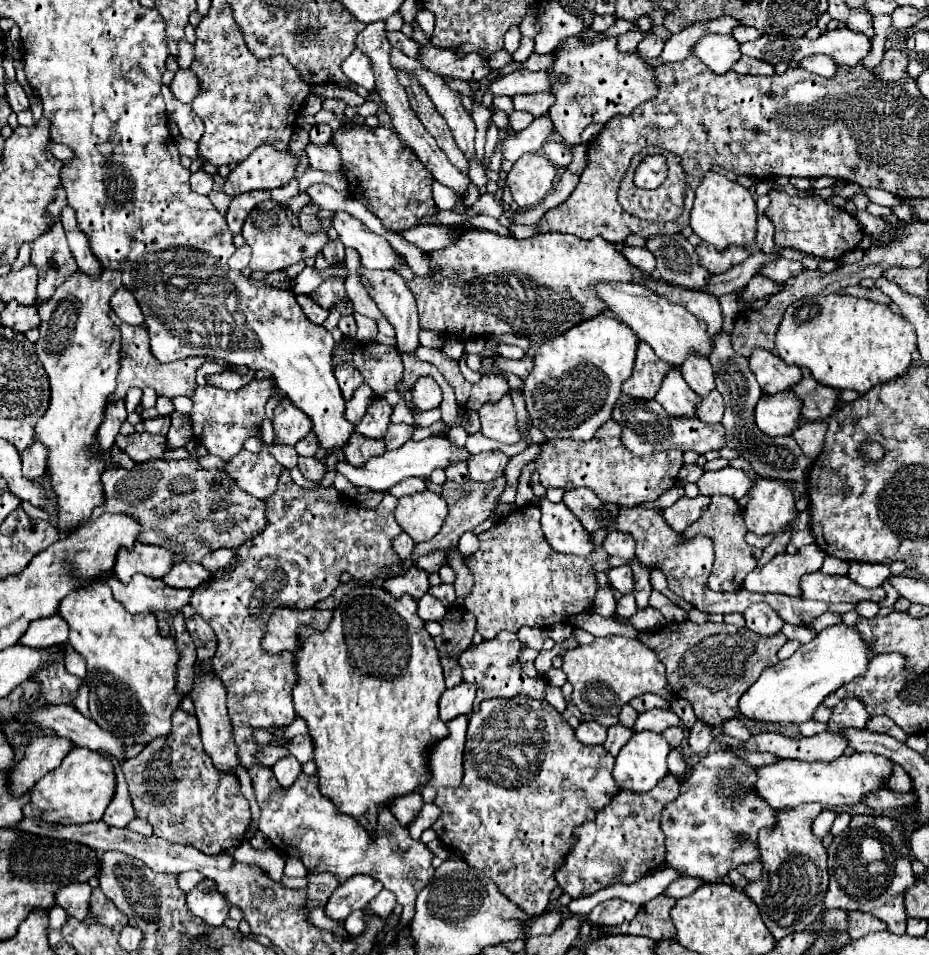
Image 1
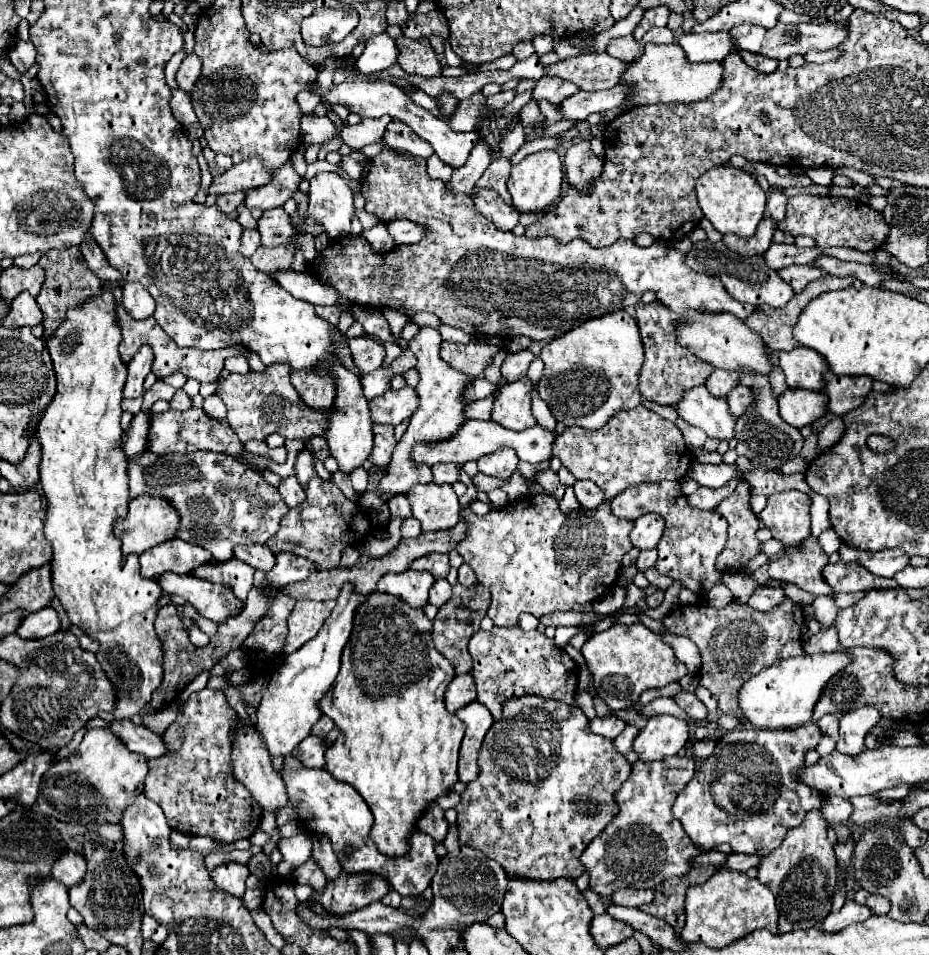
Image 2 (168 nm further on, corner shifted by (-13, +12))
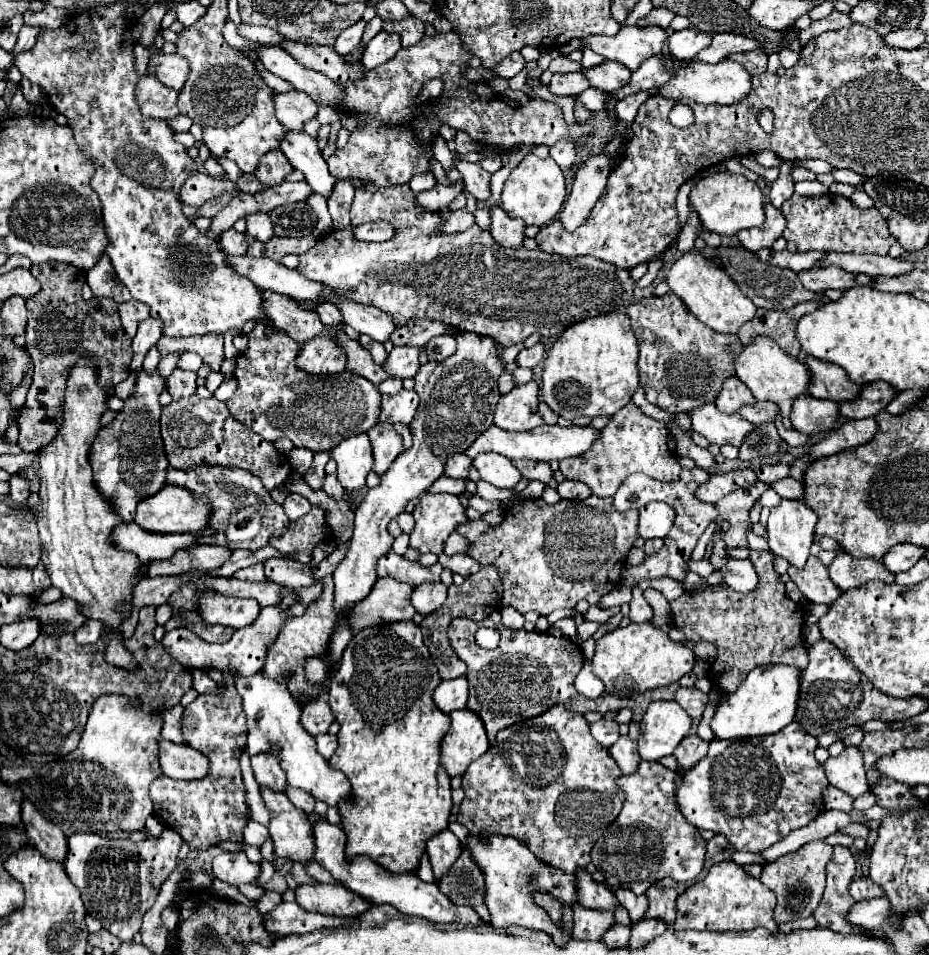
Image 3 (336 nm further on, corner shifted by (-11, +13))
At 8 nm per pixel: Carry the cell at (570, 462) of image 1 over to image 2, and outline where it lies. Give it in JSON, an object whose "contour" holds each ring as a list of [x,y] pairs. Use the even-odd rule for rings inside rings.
{"contour":[[[643,404],[633,410],[617,412],[597,432],[565,428],[553,442],[553,456],[557,456],[577,480],[593,480],[605,492],[607,500],[641,482],[681,480],[691,466],[691,456],[681,430]]]}

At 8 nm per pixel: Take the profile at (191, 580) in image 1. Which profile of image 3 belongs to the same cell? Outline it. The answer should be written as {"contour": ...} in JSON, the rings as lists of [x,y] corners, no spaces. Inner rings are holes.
{"contour":[[[255,565],[255,567],[247,567],[247,569],[241,569],[235,573],[237,579],[241,581],[257,581],[257,583],[263,583],[263,581],[269,581],[265,577],[265,571],[263,571],[263,565]]]}

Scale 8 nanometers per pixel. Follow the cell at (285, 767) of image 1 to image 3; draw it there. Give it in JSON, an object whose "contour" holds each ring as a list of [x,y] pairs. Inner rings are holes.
{"contour":[[[329,733],[317,735],[315,741],[317,741],[317,753],[323,755],[325,759],[329,759],[337,749],[337,737],[335,735],[329,735]]]}

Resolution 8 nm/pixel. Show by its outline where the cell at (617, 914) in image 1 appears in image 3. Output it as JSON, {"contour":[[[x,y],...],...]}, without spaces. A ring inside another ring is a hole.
{"contour":[[[617,889],[615,897],[617,897],[619,905],[623,905],[627,909],[631,923],[637,923],[643,919],[643,915],[647,911],[647,897],[645,895],[635,895],[633,891],[627,891],[627,889]]]}

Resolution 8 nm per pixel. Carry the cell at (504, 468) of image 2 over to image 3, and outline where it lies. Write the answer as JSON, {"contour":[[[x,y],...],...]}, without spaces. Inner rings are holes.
{"contour":[[[481,453],[473,459],[473,465],[477,467],[483,481],[487,481],[499,489],[513,489],[521,479],[519,469],[503,455]]]}

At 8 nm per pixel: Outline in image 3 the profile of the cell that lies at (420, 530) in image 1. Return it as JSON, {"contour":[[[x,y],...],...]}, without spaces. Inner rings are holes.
{"contour":[[[423,493],[419,505],[413,511],[415,527],[409,533],[409,547],[419,553],[443,553],[447,537],[457,525],[467,523],[459,497],[453,495],[431,495]]]}

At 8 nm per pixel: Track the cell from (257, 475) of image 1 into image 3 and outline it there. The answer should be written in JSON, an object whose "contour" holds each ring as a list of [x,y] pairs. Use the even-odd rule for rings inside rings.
{"contour":[[[289,493],[287,499],[285,499],[285,503],[283,503],[283,509],[285,509],[285,513],[287,513],[287,517],[289,517],[291,521],[297,521],[297,519],[301,519],[303,515],[309,513],[311,503],[309,503],[303,495]]]}

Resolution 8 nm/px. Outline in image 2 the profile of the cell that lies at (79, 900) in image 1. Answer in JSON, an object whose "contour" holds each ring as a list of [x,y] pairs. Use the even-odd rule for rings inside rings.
{"contour":[[[67,852],[65,856],[61,856],[57,864],[53,864],[51,876],[61,884],[65,884],[67,888],[71,888],[73,884],[79,884],[85,880],[85,872],[87,872],[85,860],[73,852]]]}

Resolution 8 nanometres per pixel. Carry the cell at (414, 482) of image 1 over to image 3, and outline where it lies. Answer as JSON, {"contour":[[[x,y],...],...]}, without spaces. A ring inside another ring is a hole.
{"contour":[[[457,453],[451,459],[447,459],[445,463],[445,475],[451,479],[467,479],[469,467],[471,467],[471,457],[467,457],[465,453]]]}

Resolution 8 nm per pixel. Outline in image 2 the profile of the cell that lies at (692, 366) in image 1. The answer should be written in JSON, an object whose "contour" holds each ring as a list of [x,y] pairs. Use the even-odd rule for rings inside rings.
{"contour":[[[715,368],[705,386],[707,386],[707,390],[709,390],[713,396],[727,396],[729,388],[733,388],[733,386],[737,386],[737,384],[739,384],[739,372]]]}

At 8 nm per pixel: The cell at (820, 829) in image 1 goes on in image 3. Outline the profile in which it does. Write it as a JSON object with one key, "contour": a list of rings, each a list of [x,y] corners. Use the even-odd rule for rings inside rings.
{"contour":[[[841,845],[833,847],[833,859],[827,865],[827,887],[823,899],[813,911],[817,927],[831,929],[835,933],[873,935],[871,931],[847,921],[847,913],[855,905],[855,899],[851,899],[849,895],[849,883],[853,875],[855,875],[855,859],[851,849]]]}

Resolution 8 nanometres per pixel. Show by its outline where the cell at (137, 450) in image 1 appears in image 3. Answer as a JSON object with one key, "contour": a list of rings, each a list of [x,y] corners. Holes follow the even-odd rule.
{"contour":[[[191,395],[163,407],[161,435],[165,441],[167,459],[175,469],[189,471],[203,463],[221,467],[241,467],[257,475],[267,491],[285,485],[293,473],[287,457],[279,453],[271,441],[265,441],[261,435],[233,419],[227,405],[217,401],[215,397],[201,399],[199,395]]]}

